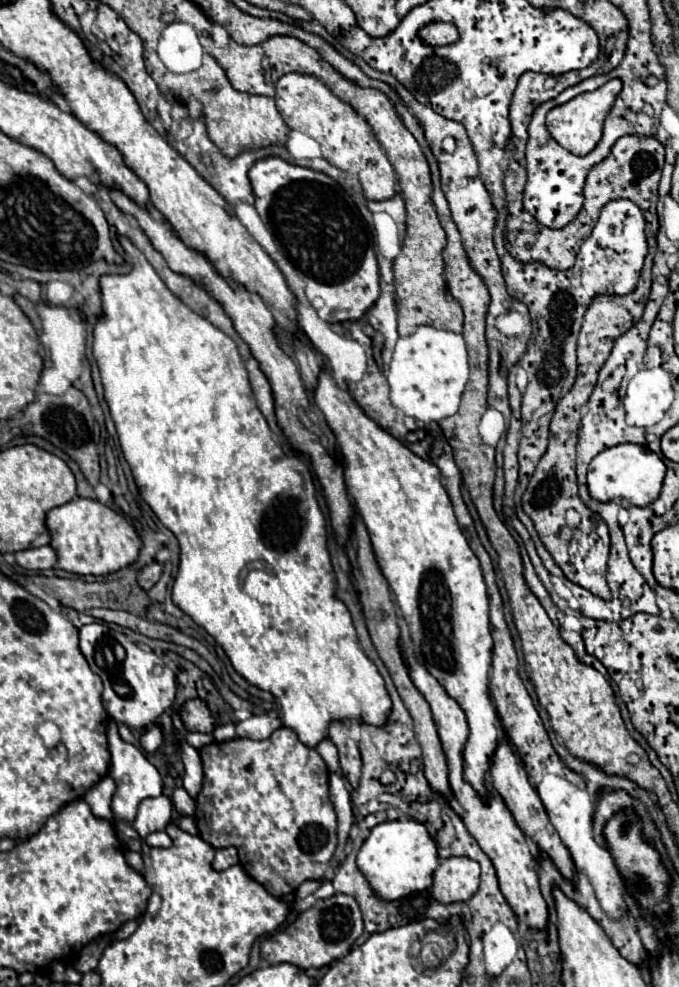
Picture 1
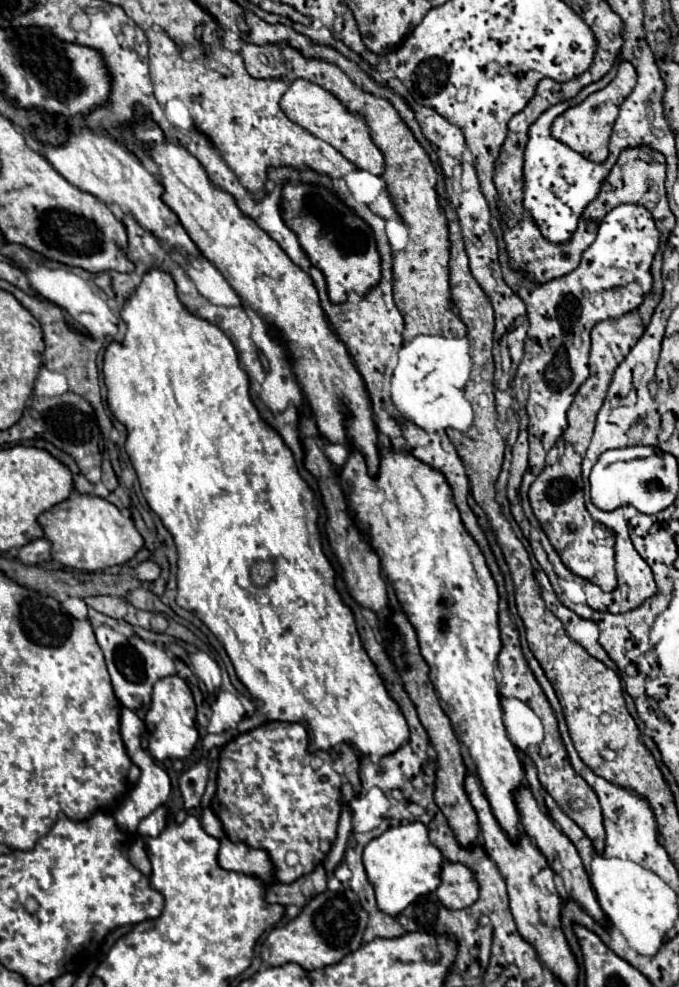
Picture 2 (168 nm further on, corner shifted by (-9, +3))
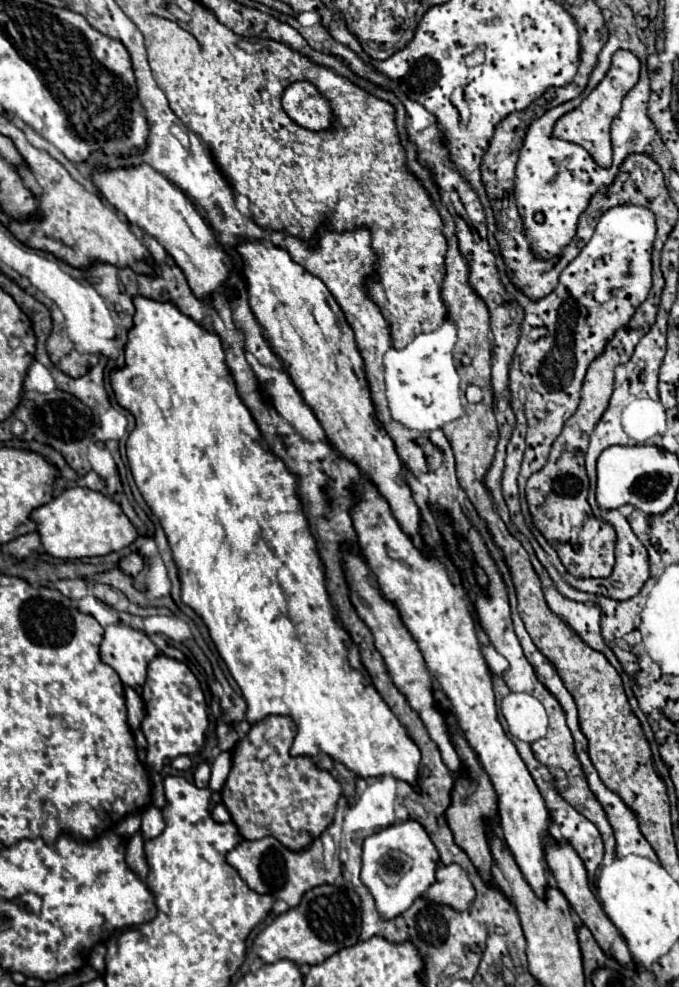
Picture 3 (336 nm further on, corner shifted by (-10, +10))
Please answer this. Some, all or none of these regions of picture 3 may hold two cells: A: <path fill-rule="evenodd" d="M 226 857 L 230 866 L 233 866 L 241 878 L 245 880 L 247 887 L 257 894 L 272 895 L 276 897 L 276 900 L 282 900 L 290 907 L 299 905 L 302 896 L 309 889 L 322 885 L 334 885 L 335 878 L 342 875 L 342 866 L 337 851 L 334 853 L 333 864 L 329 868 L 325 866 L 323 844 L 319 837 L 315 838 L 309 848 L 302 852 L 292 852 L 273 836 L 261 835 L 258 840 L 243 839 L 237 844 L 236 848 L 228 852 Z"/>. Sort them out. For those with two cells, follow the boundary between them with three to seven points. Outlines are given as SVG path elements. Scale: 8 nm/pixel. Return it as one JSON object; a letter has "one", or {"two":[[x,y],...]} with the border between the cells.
{"A":"one"}

